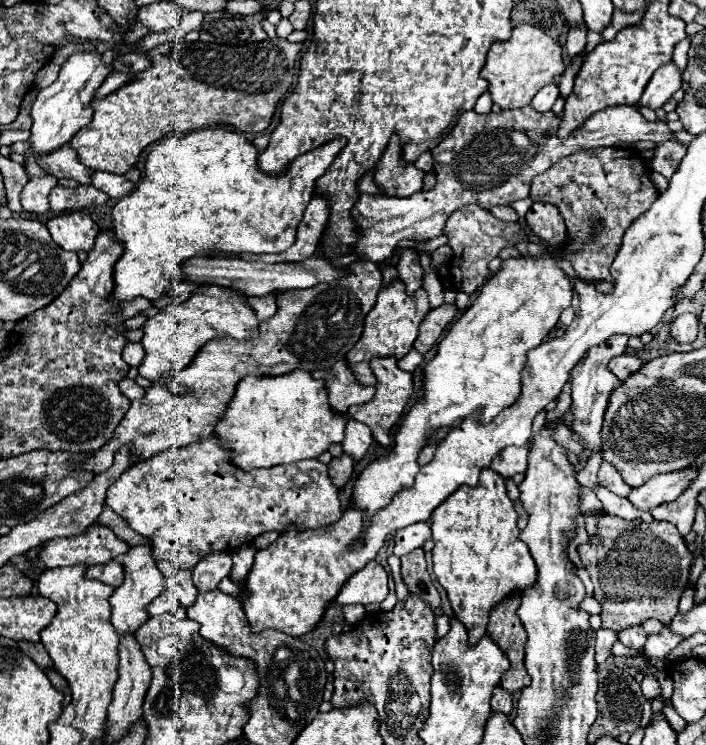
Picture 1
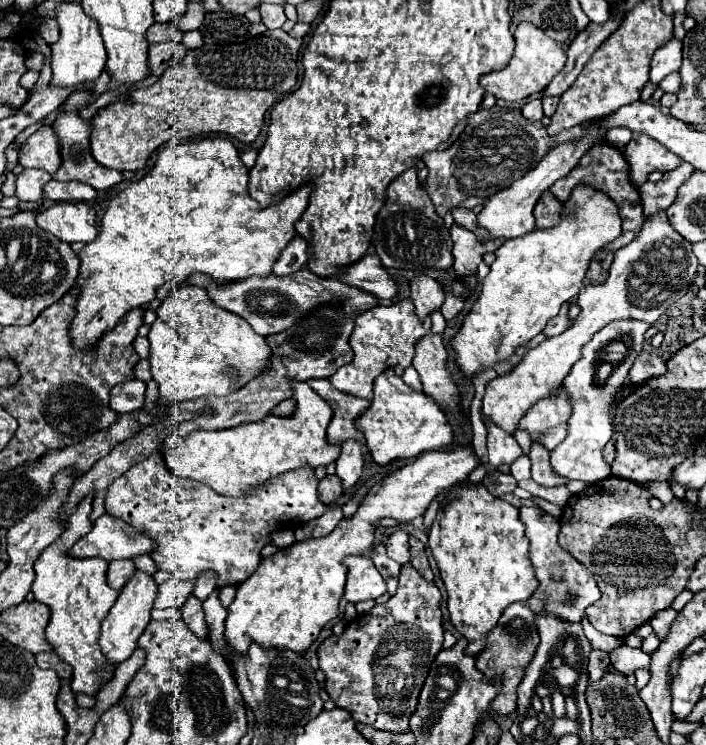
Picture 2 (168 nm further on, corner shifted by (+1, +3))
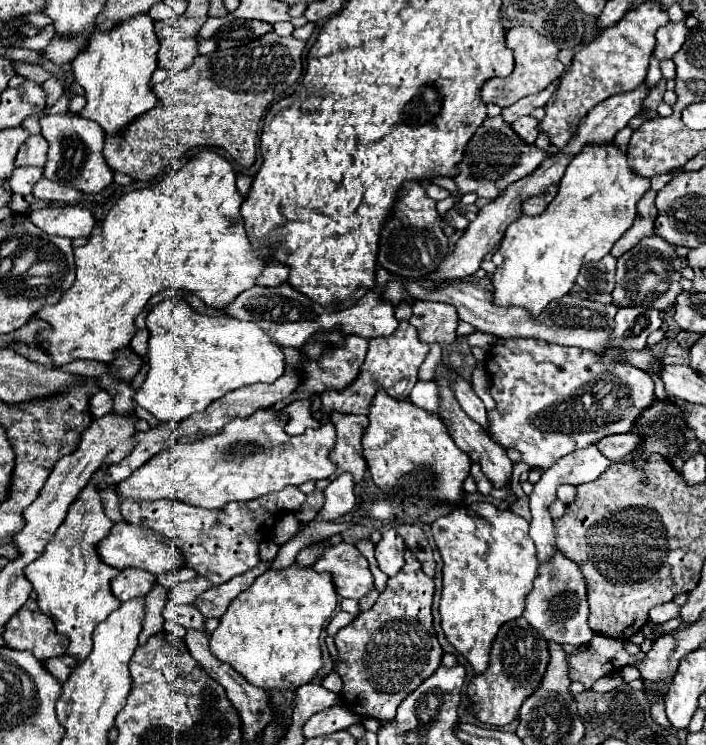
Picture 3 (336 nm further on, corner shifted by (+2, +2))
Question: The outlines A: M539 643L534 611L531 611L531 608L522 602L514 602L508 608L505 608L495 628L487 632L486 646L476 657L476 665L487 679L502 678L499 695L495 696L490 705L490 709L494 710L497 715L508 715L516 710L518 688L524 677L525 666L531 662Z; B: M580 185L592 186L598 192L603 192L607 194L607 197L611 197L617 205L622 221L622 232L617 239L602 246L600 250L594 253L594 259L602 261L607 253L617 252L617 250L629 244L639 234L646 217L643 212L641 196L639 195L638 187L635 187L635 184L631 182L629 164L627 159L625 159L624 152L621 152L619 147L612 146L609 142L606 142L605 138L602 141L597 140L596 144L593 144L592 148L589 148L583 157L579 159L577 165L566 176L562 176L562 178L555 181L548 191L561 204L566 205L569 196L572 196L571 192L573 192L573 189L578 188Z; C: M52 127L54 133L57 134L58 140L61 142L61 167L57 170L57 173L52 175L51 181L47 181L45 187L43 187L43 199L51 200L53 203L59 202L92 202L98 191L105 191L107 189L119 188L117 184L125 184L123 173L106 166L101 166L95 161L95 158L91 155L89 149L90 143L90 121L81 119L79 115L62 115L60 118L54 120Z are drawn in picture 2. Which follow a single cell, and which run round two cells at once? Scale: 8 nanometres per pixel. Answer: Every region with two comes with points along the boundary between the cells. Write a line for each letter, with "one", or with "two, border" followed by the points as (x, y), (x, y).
A: one
B: one
C: two, border (52, 179), (83, 181), (98, 190)

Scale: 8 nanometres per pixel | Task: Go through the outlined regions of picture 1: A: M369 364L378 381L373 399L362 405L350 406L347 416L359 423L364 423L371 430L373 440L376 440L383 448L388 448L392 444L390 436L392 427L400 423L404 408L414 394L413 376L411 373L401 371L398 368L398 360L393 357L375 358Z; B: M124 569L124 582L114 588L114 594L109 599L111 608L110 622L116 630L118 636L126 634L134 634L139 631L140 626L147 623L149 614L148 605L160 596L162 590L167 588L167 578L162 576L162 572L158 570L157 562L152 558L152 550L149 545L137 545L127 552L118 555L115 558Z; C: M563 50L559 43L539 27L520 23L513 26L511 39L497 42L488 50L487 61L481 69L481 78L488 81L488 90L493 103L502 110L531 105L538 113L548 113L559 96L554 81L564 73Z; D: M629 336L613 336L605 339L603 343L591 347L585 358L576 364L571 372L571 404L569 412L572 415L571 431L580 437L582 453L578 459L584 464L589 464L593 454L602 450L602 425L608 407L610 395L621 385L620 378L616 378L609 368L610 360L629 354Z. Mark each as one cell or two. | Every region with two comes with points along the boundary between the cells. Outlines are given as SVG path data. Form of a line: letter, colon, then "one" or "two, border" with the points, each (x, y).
A: one
B: one
C: two, border (553, 82), (544, 86), (531, 99), (530, 104)
D: one

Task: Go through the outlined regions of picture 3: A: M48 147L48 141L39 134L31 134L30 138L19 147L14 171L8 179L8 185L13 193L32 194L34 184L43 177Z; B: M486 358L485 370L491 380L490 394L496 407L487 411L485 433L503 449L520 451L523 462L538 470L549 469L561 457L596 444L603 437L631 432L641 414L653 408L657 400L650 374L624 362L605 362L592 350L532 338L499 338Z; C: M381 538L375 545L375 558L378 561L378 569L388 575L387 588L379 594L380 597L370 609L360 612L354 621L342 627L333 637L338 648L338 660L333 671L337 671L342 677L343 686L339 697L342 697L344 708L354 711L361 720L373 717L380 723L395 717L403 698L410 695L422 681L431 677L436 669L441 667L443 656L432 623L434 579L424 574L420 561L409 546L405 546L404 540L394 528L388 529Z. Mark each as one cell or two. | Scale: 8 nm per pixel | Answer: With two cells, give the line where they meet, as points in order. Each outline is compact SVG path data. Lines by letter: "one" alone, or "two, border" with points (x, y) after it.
A: two, border (15, 166), (32, 164), (42, 168)
B: one
C: two, border (405, 546), (402, 550), (403, 561), (401, 567), (388, 578)

